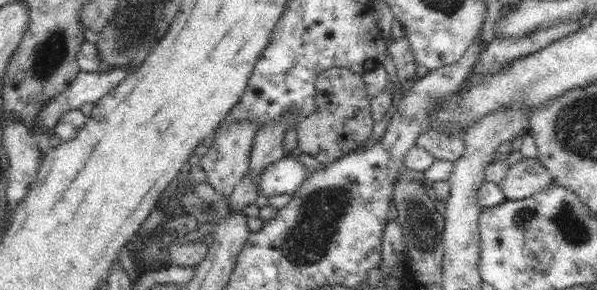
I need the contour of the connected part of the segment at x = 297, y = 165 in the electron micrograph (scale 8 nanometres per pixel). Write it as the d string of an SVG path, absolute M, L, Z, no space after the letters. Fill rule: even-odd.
M284 156L266 167L260 177L260 195L293 195L308 181L312 171L299 158Z

